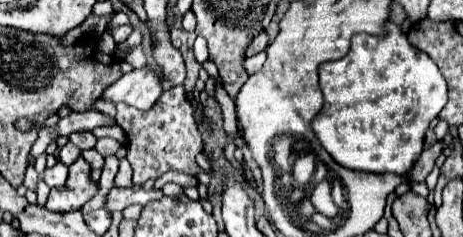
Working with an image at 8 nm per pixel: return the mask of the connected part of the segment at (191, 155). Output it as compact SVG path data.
M185 89L165 91L159 103L149 111L137 111L123 103L117 105L117 125L125 129L129 137L127 159L133 167L133 183L141 185L147 179L159 179L163 173L175 169L189 175L201 173L195 157L201 151L201 133L193 119L193 107L185 99Z

